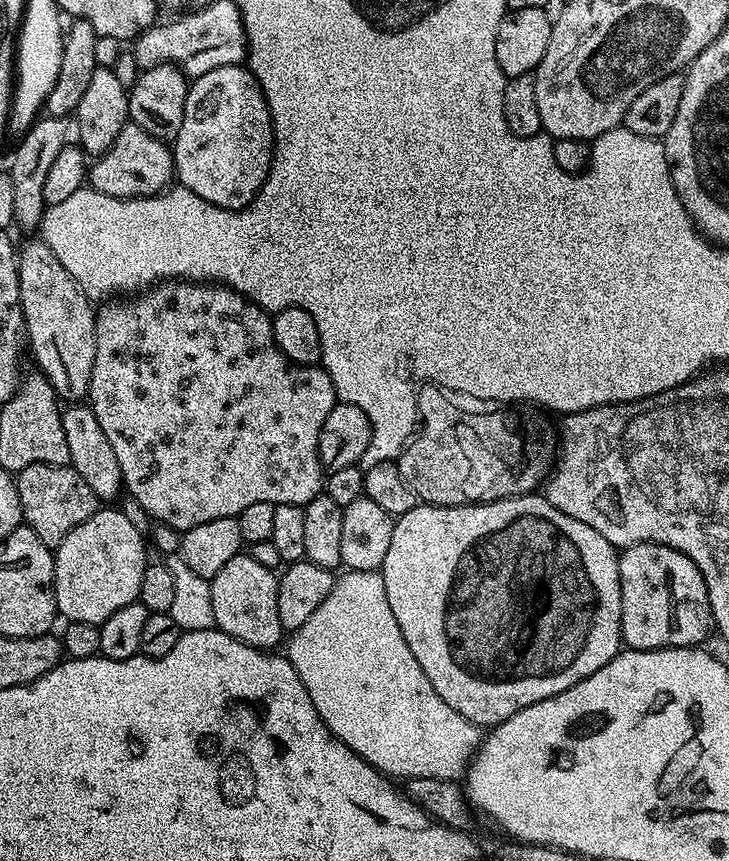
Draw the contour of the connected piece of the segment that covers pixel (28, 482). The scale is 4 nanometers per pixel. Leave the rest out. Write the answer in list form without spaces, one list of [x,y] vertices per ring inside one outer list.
[[[35,464],[26,466],[15,473],[18,486],[18,499],[22,502],[23,523],[38,534],[38,538],[49,546],[55,546],[74,530],[86,518],[96,513],[98,501],[94,490],[86,486],[82,474],[78,474],[71,466],[62,464]]]

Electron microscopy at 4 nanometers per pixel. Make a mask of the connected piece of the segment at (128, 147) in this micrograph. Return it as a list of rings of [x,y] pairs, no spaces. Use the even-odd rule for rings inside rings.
[[[131,122],[124,125],[122,134],[118,134],[118,138],[114,138],[114,146],[110,146],[110,150],[99,157],[93,164],[96,165],[93,168],[91,165],[86,172],[87,183],[96,192],[110,194],[114,198],[122,198],[123,200],[142,198],[143,196],[156,196],[160,192],[165,191],[174,180],[173,149],[165,141],[146,134],[146,130],[142,130],[142,126]]]

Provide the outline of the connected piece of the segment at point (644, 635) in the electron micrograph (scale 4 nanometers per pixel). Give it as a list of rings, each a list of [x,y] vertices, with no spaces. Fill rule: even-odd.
[[[662,543],[635,544],[623,549],[620,557],[620,589],[622,590],[622,622],[620,635],[629,649],[645,652],[655,648],[695,648],[703,645],[708,635],[713,635],[710,594],[706,582],[690,562],[685,552],[674,550]]]

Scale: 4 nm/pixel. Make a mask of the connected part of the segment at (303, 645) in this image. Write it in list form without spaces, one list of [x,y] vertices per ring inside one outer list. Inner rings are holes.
[[[379,571],[343,573],[345,576],[333,583],[326,602],[302,622],[302,626],[291,633],[287,641],[286,655],[288,661],[298,670],[314,710],[322,722],[330,729],[332,735],[340,740],[354,754],[358,754],[375,771],[388,778],[404,776],[405,781],[414,778],[438,778],[439,780],[459,781],[467,773],[468,765],[482,739],[481,725],[470,722],[454,706],[446,706],[430,686],[430,678],[422,674],[418,658],[410,654],[402,630],[398,630],[398,618],[390,610],[386,598],[384,577]]]

